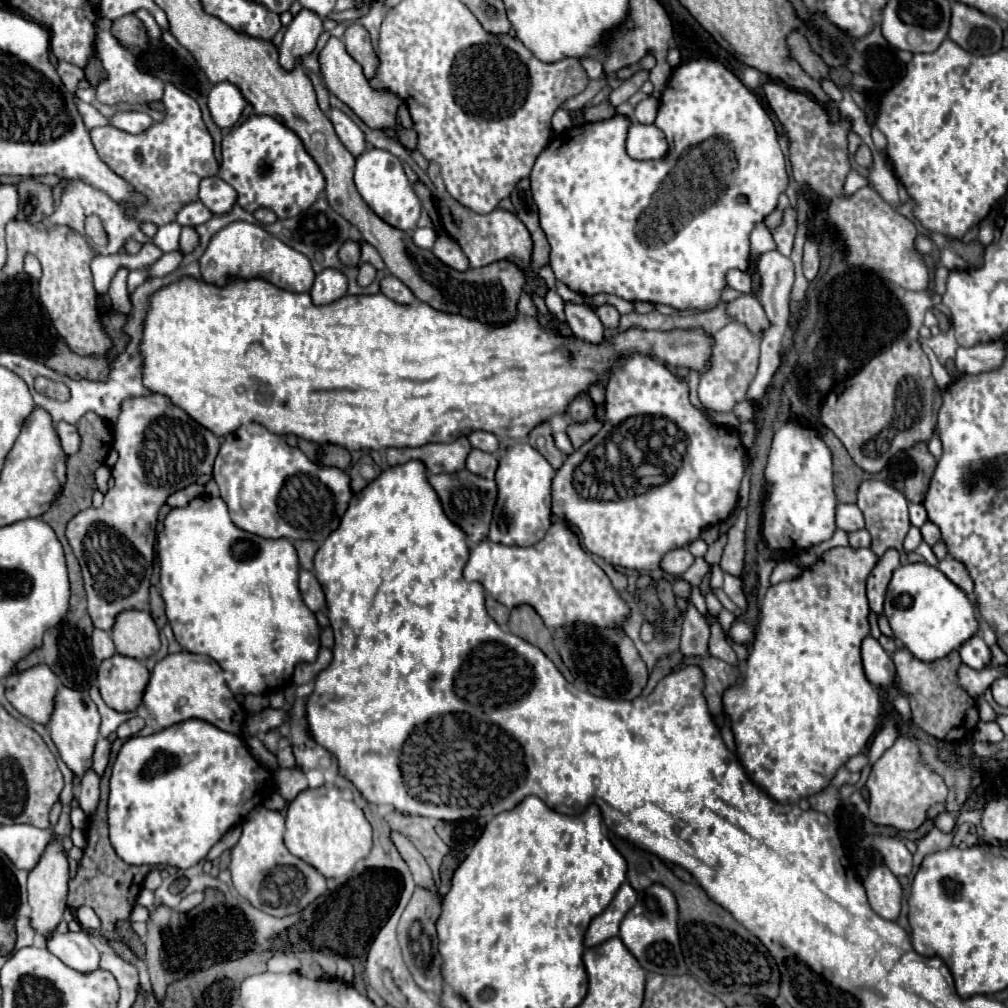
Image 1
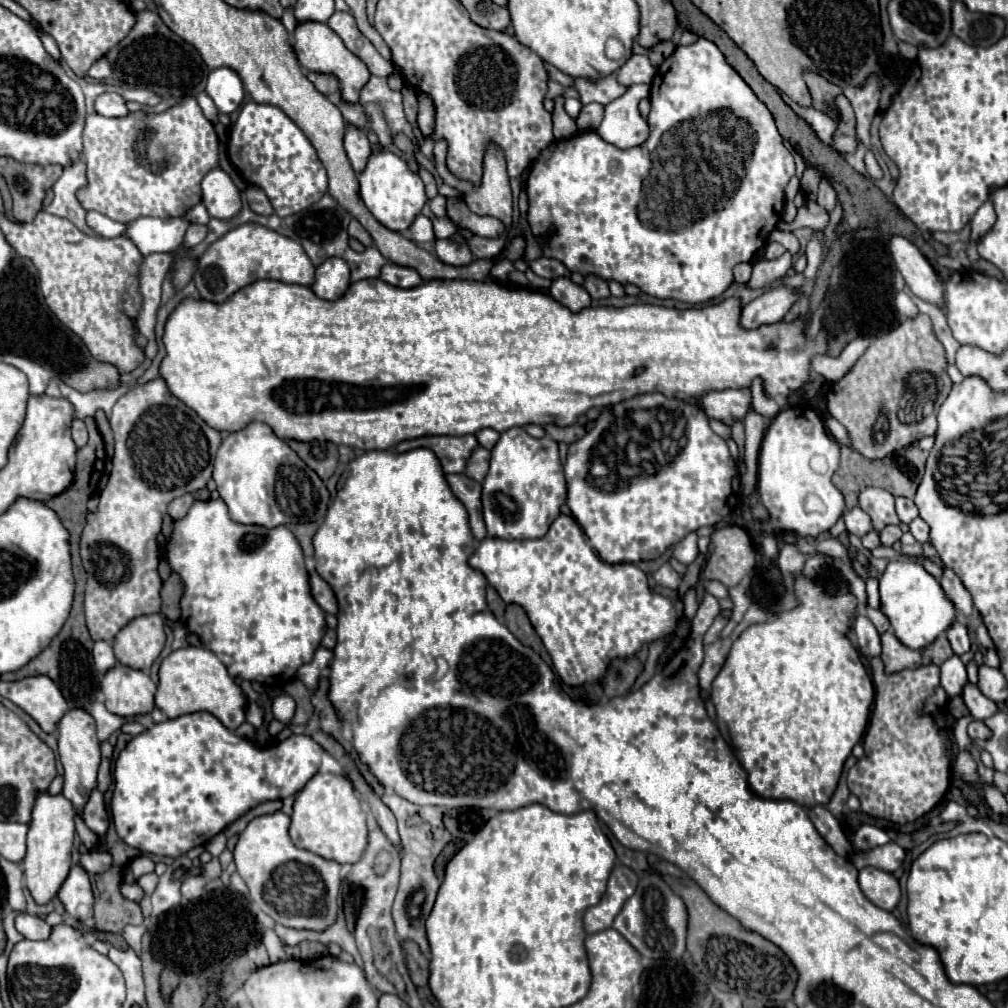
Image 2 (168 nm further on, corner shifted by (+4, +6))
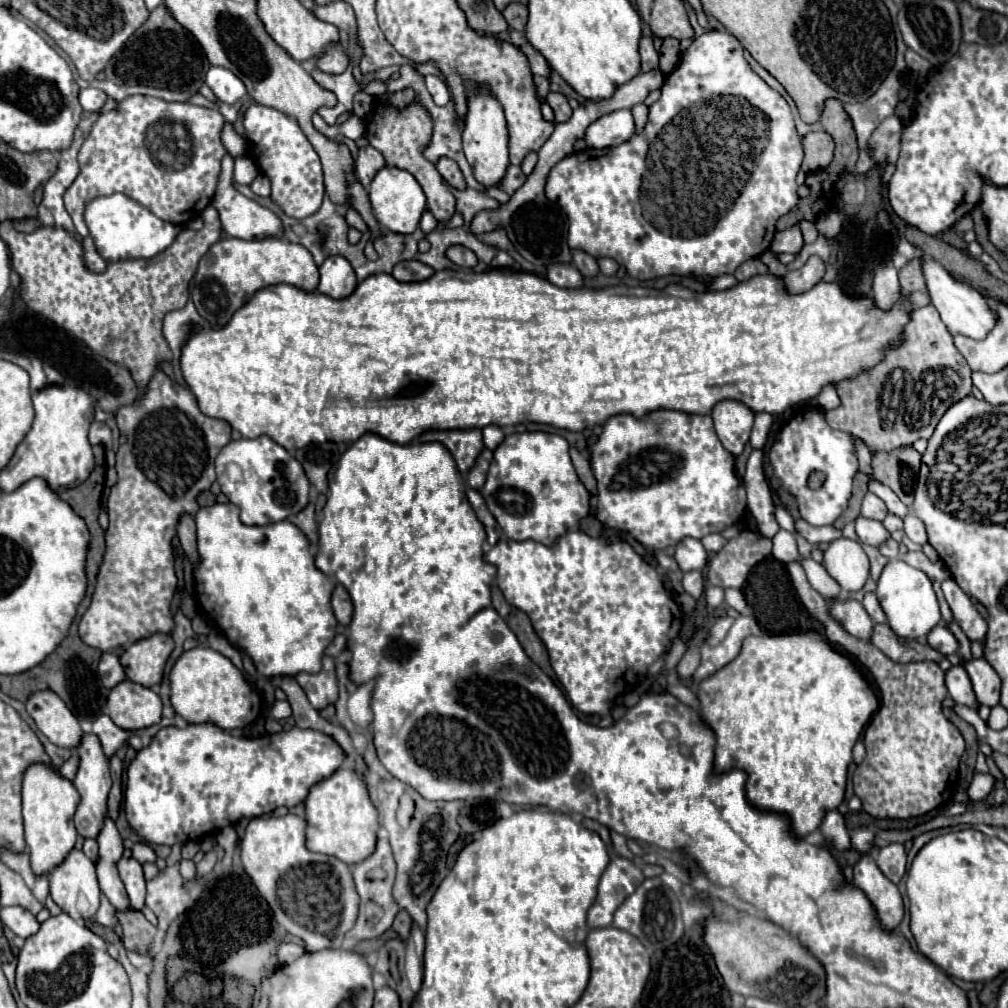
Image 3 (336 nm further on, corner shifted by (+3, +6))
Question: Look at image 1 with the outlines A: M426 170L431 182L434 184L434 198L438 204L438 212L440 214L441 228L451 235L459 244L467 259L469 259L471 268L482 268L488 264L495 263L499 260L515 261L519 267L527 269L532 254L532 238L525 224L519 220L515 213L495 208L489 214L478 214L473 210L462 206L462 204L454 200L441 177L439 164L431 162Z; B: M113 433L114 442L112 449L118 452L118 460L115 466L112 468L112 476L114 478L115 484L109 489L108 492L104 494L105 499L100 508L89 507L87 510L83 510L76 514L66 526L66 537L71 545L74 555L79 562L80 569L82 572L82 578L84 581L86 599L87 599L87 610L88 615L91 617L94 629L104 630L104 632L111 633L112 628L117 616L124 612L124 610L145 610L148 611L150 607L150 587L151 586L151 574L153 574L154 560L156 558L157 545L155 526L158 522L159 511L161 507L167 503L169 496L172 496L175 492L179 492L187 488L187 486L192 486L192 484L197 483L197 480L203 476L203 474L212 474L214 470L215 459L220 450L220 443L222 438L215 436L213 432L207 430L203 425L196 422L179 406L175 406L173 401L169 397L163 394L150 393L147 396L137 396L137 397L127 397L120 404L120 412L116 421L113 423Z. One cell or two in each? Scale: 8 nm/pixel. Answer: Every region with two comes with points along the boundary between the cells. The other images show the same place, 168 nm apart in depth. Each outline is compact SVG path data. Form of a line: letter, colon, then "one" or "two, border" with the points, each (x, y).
A: one
B: one

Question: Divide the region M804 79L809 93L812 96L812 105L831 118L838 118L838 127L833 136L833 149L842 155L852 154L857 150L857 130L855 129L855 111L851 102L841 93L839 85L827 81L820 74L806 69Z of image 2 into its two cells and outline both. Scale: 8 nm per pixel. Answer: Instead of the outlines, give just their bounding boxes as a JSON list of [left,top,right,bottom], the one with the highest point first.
[[803,69,842,118],[833,93,859,155]]

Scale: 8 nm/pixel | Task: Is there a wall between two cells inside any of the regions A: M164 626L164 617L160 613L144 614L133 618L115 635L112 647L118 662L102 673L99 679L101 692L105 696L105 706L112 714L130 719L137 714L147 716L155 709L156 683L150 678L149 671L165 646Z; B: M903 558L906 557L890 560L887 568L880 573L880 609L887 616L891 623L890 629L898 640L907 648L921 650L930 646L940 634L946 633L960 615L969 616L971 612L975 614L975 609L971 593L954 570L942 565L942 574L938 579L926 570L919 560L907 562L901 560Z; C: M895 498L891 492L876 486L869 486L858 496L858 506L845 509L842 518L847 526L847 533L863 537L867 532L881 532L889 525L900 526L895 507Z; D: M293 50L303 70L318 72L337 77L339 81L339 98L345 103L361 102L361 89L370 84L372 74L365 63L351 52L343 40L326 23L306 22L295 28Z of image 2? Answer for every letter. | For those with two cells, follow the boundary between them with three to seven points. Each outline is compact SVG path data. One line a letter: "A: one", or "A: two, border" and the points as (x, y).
A: two, border (118, 661), (124, 665), (130, 665), (148, 672)
B: two, border (940, 579), (939, 583), (942, 590), (960, 614)
C: two, border (858, 505), (870, 519), (873, 529)
D: one

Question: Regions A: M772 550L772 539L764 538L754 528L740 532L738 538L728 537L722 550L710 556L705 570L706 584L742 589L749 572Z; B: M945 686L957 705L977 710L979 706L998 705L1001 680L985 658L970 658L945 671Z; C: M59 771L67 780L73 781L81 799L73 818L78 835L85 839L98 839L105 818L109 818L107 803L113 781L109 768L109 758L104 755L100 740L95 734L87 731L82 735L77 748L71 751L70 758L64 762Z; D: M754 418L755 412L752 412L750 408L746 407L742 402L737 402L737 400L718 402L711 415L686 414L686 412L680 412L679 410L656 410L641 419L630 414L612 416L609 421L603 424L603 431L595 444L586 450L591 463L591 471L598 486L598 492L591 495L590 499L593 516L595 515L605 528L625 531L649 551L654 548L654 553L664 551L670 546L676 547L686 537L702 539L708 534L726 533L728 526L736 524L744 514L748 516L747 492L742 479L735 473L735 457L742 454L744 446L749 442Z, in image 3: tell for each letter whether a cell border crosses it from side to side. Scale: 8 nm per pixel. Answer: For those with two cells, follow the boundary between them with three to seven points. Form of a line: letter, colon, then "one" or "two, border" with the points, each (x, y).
A: one
B: two, border (961, 664), (971, 682), (972, 692), (979, 705)
C: two, border (74, 749), (79, 759), (76, 773), (72, 778), (73, 780)
D: two, border (711, 415), (713, 428), (719, 442), (734, 457)

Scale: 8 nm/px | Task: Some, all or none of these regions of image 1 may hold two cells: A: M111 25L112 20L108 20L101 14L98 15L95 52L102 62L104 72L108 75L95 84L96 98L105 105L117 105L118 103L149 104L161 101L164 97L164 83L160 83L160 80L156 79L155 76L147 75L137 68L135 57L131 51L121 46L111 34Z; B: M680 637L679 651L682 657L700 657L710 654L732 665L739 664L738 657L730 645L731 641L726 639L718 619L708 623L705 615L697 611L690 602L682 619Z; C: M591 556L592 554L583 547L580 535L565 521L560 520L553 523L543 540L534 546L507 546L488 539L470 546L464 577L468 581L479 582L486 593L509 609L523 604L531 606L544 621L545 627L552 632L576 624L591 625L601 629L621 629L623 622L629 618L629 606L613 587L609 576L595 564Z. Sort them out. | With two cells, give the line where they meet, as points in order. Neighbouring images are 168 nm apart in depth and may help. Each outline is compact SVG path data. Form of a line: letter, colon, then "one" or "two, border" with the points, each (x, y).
A: one
B: two, border (710, 623), (709, 639), (707, 642), (708, 653)
C: one

